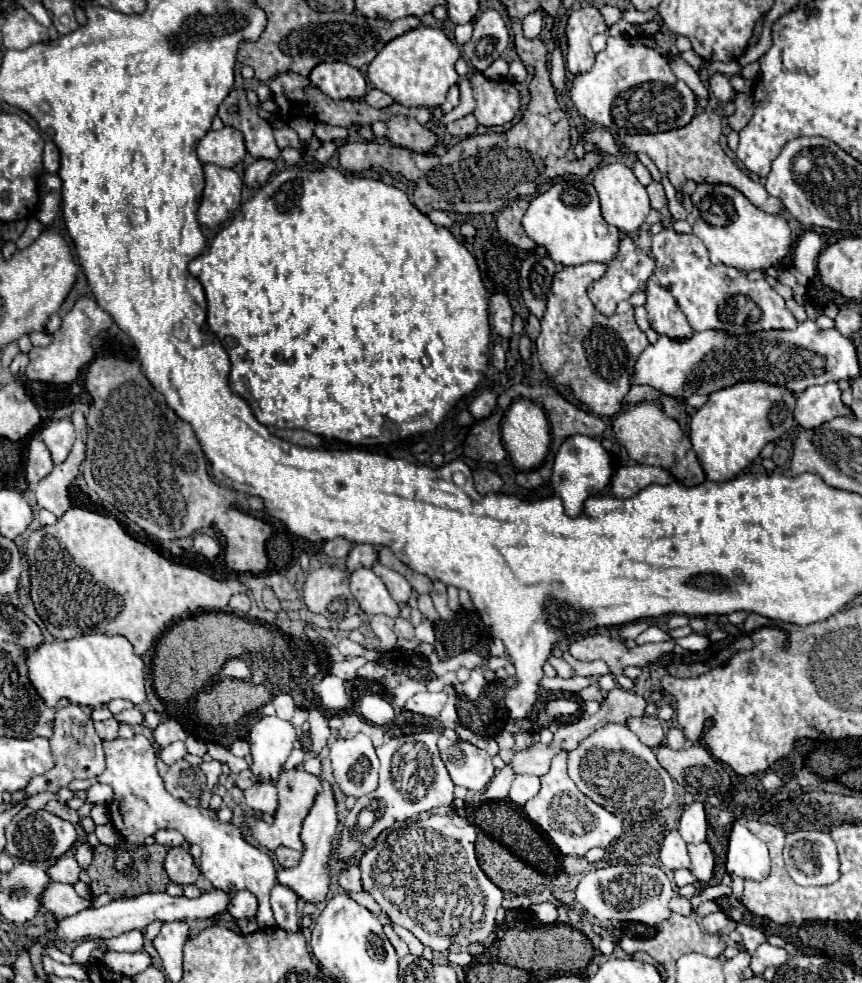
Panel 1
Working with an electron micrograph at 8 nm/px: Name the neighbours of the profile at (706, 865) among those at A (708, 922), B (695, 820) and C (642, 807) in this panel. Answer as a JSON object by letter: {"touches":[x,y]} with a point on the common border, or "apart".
{"A":"apart","B":{"touches":[697,843]},"C":"apart"}

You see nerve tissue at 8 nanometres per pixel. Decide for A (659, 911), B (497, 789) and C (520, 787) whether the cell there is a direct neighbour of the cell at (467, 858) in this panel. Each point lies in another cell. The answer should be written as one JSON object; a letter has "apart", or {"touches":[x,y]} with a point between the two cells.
{"A":"apart","B":"apart","C":"apart"}

